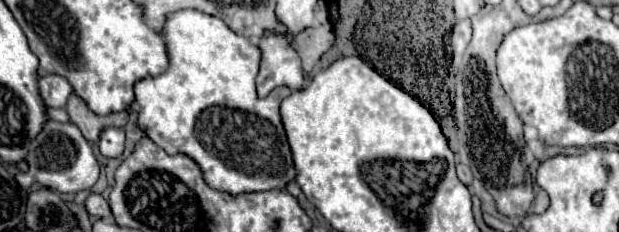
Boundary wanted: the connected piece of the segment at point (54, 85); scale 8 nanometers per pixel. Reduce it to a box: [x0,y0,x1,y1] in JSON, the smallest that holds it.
[39,75,73,107]

